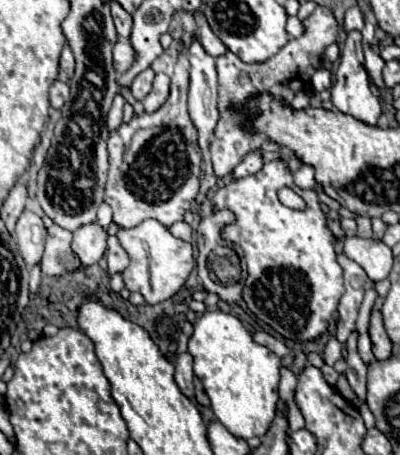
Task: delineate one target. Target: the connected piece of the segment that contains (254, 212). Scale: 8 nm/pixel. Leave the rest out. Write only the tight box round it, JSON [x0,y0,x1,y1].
[209,159,345,343]

